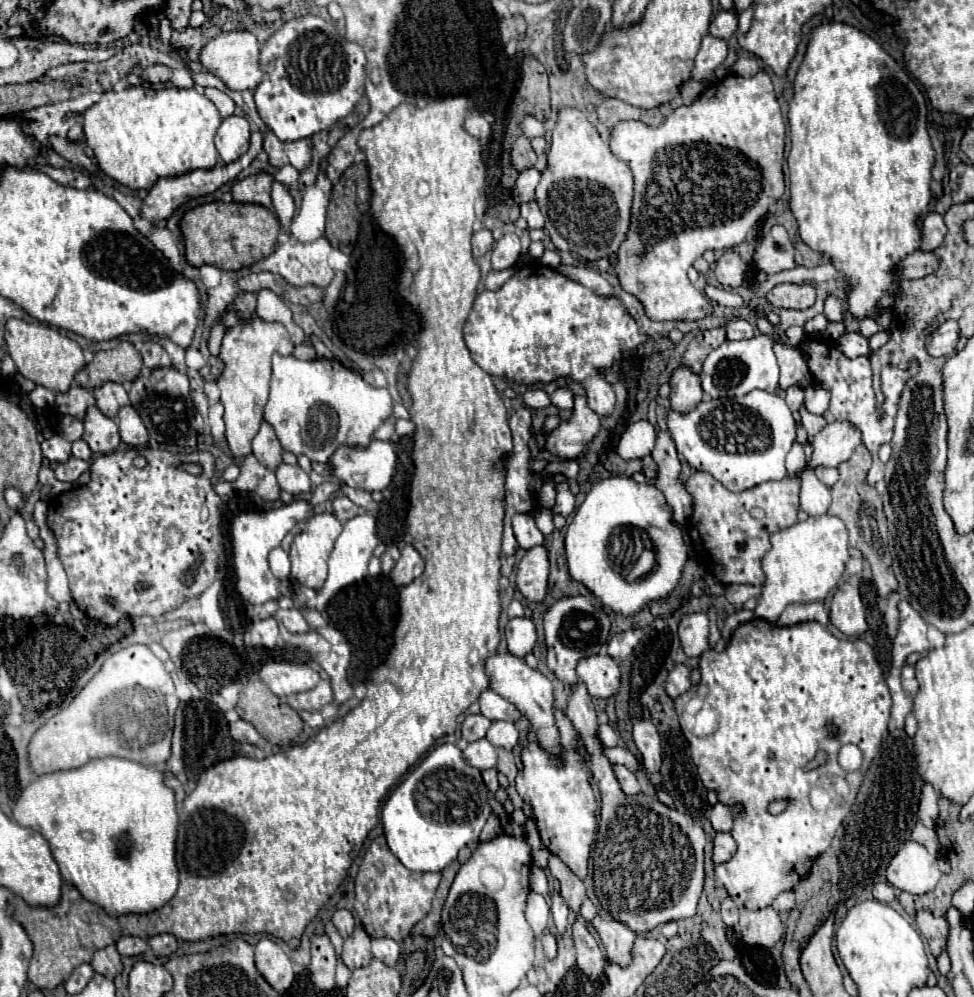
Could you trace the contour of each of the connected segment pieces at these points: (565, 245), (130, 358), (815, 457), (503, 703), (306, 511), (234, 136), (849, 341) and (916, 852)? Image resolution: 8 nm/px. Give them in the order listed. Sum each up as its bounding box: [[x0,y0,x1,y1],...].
[[536,107,632,261],[74,341,142,389],[806,423,862,467],[478,689,520,721],[230,501,312,603],[214,115,250,163],[836,333,870,357],[886,841,942,895]]

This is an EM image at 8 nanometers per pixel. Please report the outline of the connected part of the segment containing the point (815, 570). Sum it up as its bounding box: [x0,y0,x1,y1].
[754,517,850,623]

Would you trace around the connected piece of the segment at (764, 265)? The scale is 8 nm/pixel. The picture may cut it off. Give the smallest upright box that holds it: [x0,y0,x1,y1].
[752,225,794,273]

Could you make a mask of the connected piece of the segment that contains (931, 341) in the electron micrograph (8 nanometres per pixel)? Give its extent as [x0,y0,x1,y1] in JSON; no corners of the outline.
[926,321,958,357]

